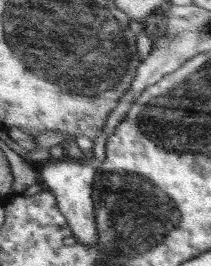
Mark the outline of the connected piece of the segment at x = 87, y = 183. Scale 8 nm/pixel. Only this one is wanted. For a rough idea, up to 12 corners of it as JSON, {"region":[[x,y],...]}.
{"region":[[50,159],[36,170],[55,194],[79,242],[95,245],[91,184],[85,160]]}

